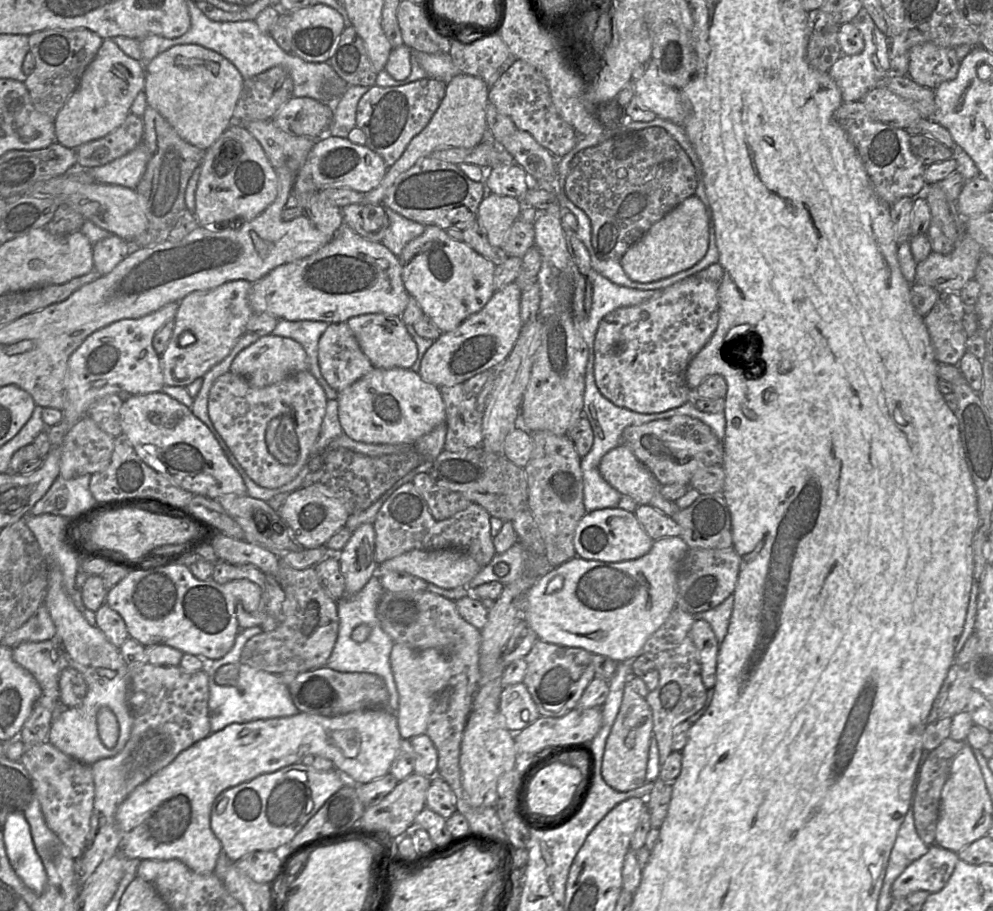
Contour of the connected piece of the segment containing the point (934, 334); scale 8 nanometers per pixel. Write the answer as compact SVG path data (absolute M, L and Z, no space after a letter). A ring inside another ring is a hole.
M942 291L924 317L938 363L957 365L967 352L968 337L963 327L966 310L959 293Z

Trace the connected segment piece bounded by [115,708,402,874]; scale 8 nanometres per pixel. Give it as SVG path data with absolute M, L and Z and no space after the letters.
M386 708L365 709L331 717L298 712L288 717L230 724L182 751L169 765L138 785L119 805L115 813L121 834L119 851L128 860L176 859L194 872L214 873L222 846L211 829L210 810L221 792L261 774L301 763L307 755L328 758L339 772L346 773L357 784L365 784L389 773L401 739L396 715Z

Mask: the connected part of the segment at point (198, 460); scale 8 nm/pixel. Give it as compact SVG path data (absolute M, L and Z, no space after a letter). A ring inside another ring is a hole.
M163 391L132 395L124 401L121 407L121 426L122 434L130 440L139 457L175 486L211 499L229 493L248 495L241 475L231 465L208 426L193 414L191 408Z

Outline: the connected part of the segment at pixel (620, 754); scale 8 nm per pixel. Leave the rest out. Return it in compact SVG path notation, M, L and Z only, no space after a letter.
M630 667L626 680L622 704L606 741L602 777L614 790L626 792L640 787L646 780L649 747L653 736L652 711L644 697L633 688L635 675Z

